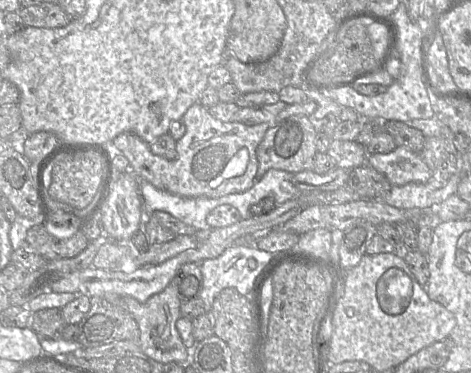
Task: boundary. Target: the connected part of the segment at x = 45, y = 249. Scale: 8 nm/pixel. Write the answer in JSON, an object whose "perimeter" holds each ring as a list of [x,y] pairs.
{"perimeter":[[[42,222],[31,227],[26,235],[26,246],[46,261],[75,257],[88,243],[83,232],[77,232],[68,239],[58,239],[48,233]]]}

